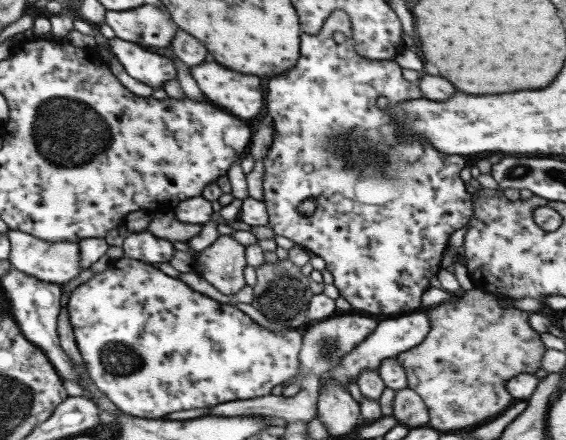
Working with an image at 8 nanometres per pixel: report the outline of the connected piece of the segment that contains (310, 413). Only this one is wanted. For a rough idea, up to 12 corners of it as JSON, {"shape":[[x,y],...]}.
{"shape":[[306,374],[292,397],[272,394],[231,400],[212,416],[277,416],[285,422],[317,418],[319,377]]}

